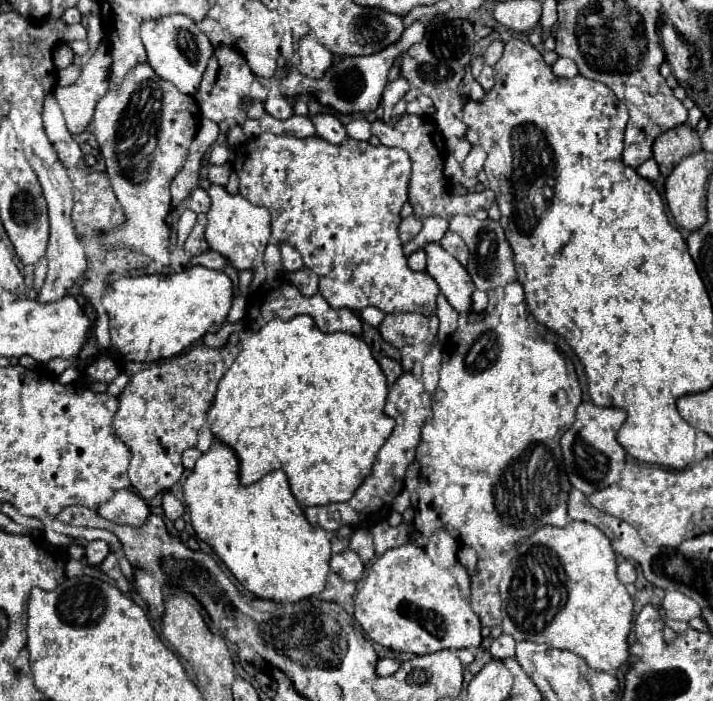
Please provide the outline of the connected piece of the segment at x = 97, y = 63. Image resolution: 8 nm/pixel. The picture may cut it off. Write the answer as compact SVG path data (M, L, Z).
M102 46L92 54L92 58L82 66L80 78L72 86L54 88L54 98L58 100L68 130L80 134L92 120L96 102L106 94L108 74L112 56Z

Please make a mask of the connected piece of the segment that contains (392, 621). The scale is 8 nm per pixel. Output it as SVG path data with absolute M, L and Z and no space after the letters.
M410 542L386 550L372 564L356 596L354 618L362 624L370 640L398 652L430 654L444 648L452 648L452 650L470 648L470 646L478 648L482 642L482 634L480 634L482 624L478 620L478 614L472 610L468 598L460 594L454 576L442 568L434 568L434 562L430 560L430 556L426 556L426 550Z

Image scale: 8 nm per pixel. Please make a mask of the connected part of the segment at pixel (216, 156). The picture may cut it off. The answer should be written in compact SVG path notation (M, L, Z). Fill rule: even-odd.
M212 146L212 152L210 152L212 164L226 164L228 158L230 158L230 152L226 146Z

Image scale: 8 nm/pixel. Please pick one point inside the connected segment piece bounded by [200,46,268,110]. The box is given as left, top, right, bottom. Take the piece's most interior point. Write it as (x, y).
(227, 80)

